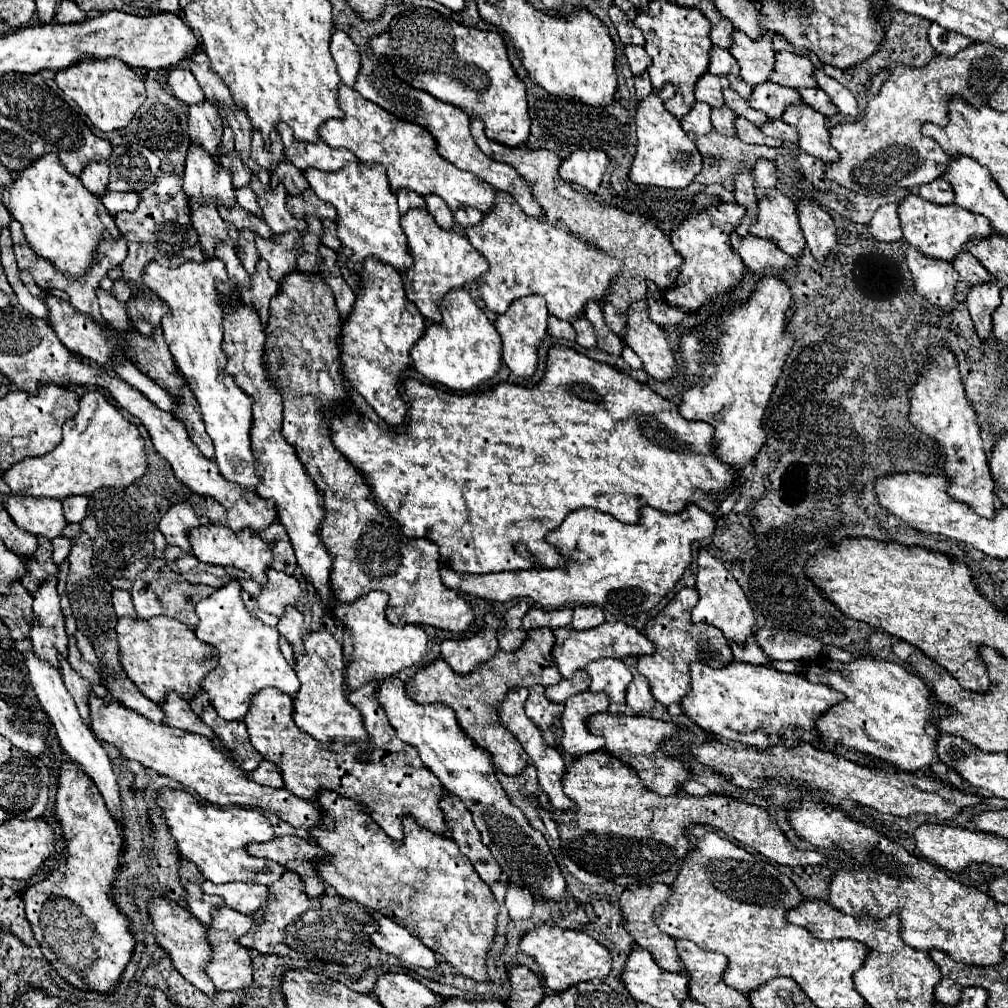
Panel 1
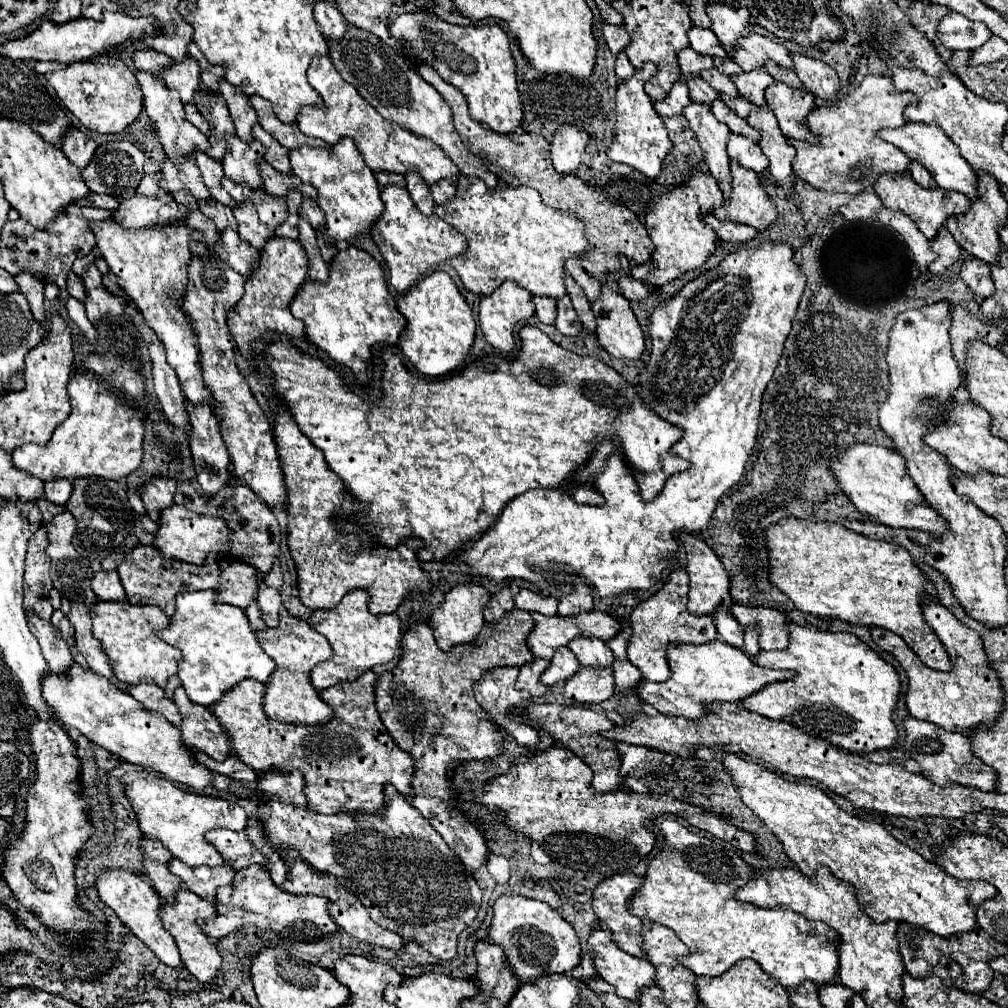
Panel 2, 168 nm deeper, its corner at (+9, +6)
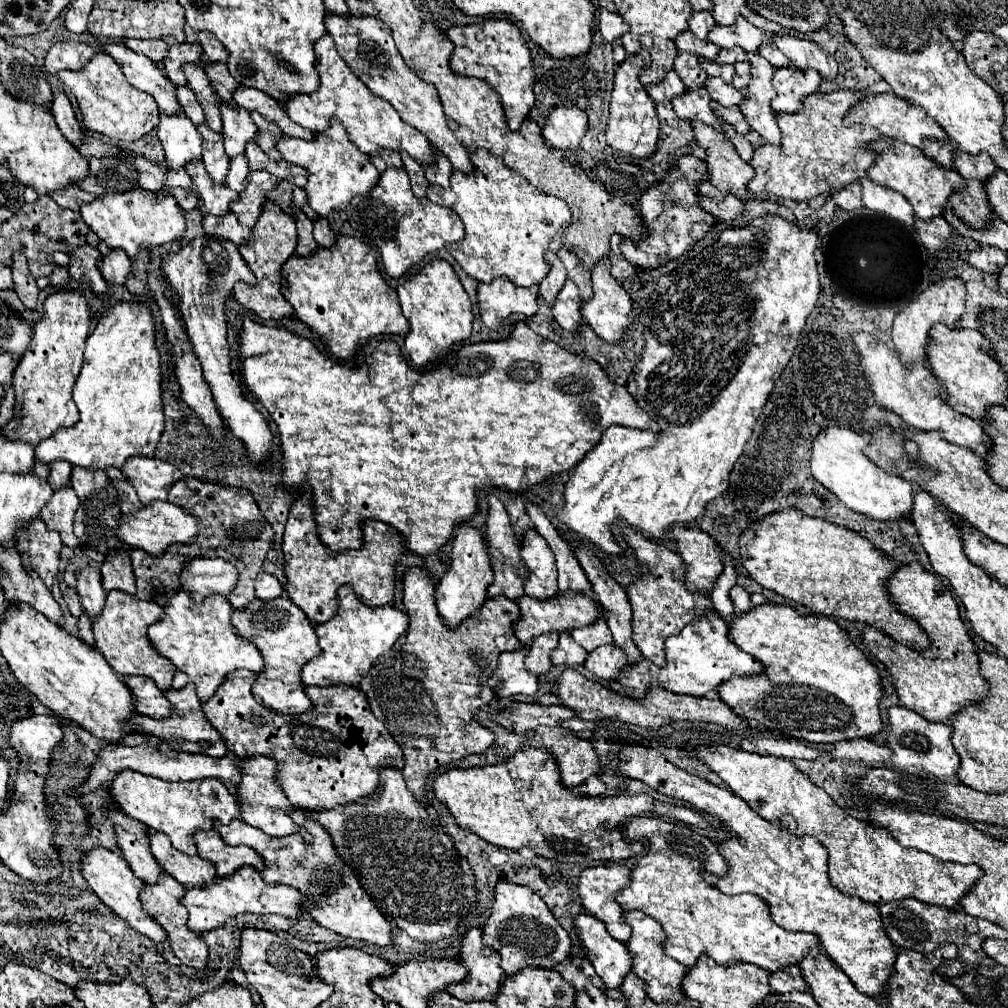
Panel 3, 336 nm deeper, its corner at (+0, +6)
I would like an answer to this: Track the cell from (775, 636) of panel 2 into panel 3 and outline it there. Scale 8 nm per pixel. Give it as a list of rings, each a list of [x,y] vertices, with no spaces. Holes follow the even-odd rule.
[[[735,586],[735,588],[731,590],[731,600],[733,600],[733,604],[735,604],[735,612],[737,612],[737,614],[747,612],[747,610],[753,608],[753,606],[751,606],[751,596],[749,596],[741,586]]]

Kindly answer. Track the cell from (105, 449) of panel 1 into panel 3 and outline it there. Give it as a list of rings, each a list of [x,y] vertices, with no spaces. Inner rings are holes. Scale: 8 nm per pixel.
[[[115,304],[105,312],[95,326],[93,334],[85,342],[85,360],[73,386],[73,400],[79,408],[79,422],[71,428],[61,428],[51,440],[43,440],[35,446],[37,460],[51,464],[55,460],[67,460],[73,466],[89,470],[107,470],[109,466],[123,468],[133,456],[153,456],[159,436],[163,432],[163,404],[161,404],[161,358],[155,348],[155,324],[145,304]]]

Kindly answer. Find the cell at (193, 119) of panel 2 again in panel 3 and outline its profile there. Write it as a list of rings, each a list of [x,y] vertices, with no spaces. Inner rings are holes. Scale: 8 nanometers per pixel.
[[[177,88],[177,92],[179,92],[179,102],[181,102],[181,106],[183,106],[187,118],[189,118],[195,126],[203,124],[203,122],[205,122],[203,108],[199,106],[199,102],[197,102],[193,90],[191,90],[191,88]]]

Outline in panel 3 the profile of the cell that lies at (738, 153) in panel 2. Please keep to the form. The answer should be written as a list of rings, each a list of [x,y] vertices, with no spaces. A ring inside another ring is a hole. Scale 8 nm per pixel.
[[[725,124],[725,132],[727,132],[727,138],[735,144],[739,156],[741,156],[745,162],[749,162],[749,160],[753,158],[753,152],[755,152],[755,148],[751,146],[751,142],[749,142],[745,136],[737,134],[737,132],[735,132],[731,126],[727,126],[727,124]]]

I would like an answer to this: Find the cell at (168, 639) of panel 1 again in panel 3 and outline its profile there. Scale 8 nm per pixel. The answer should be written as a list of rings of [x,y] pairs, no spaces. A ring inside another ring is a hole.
[[[111,590],[107,594],[107,602],[105,608],[101,610],[99,618],[92,624],[93,636],[95,636],[95,650],[109,662],[109,666],[119,674],[119,676],[147,676],[153,678],[159,690],[167,690],[173,682],[175,676],[175,666],[171,664],[171,660],[167,660],[165,656],[161,656],[149,636],[147,636],[147,628],[153,622],[163,620],[165,610],[157,604],[151,602],[141,602],[139,598],[119,592],[119,590]]]

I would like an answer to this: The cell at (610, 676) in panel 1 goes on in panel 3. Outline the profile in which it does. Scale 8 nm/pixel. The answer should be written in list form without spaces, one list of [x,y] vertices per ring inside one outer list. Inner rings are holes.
[[[597,620],[595,624],[589,624],[587,628],[577,628],[575,632],[571,632],[571,636],[573,636],[575,642],[581,644],[587,652],[593,652],[593,650],[599,648],[601,644],[613,644],[613,640],[611,640],[611,630],[607,628],[605,620]]]

